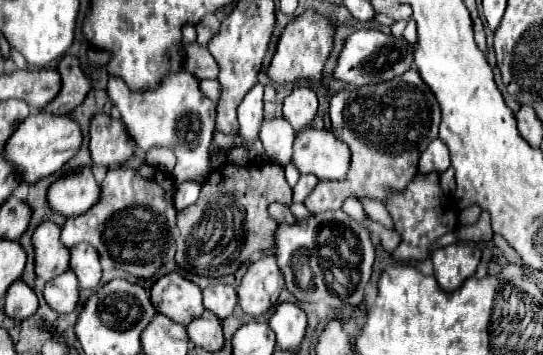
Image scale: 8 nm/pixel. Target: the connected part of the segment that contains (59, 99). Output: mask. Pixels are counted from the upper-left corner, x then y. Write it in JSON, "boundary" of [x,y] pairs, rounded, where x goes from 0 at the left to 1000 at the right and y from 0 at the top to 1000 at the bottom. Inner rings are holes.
{"boundary":[[[118,158],[107,180],[107,203],[114,214],[114,254],[92,299],[81,299],[81,310],[88,321],[129,321],[158,276],[166,214],[144,186],[144,163],[136,158]]]}

